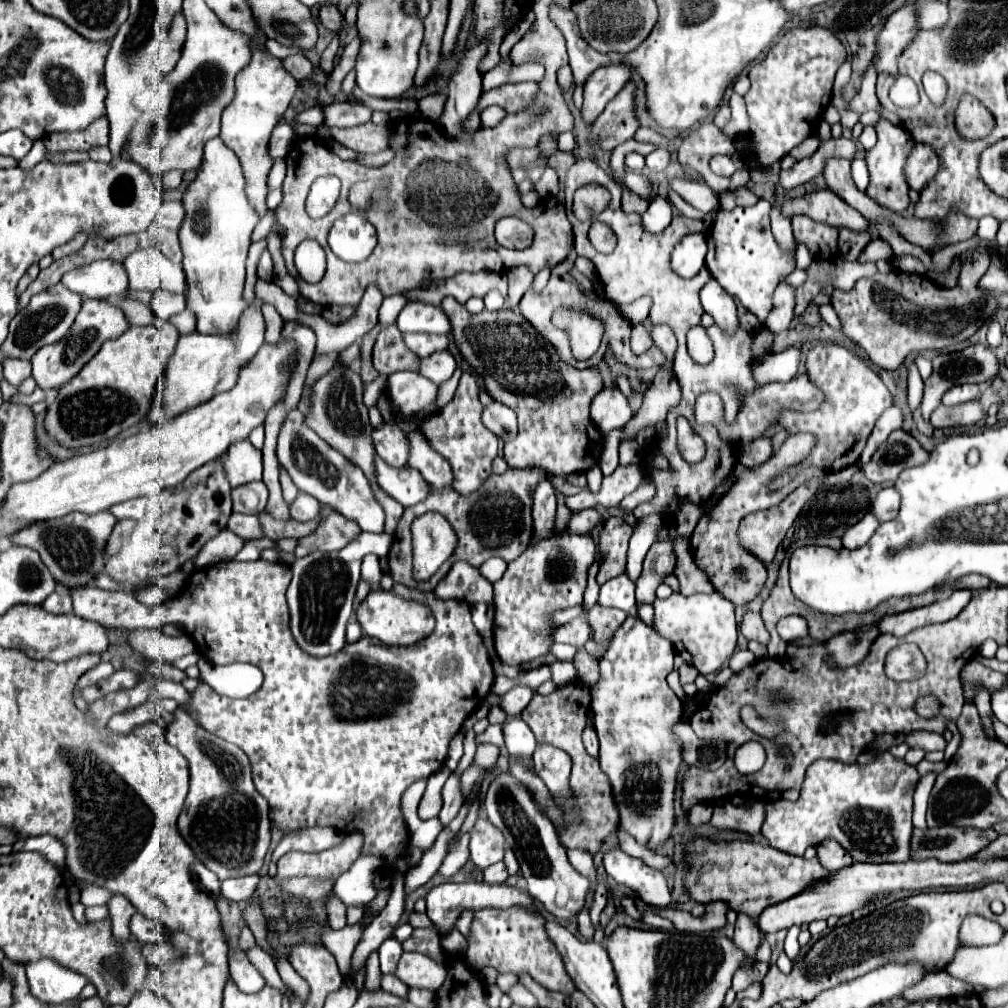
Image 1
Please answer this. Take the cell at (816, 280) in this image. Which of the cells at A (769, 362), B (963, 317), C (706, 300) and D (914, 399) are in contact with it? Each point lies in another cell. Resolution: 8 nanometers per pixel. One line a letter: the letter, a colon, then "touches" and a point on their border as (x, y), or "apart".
A: apart
B: touches (855, 283)
C: apart
D: apart

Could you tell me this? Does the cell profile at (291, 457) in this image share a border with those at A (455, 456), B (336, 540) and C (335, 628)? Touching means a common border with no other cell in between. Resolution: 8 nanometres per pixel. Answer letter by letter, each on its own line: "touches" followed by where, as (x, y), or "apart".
A: apart
B: touches (349, 519)
C: touches (372, 532)

